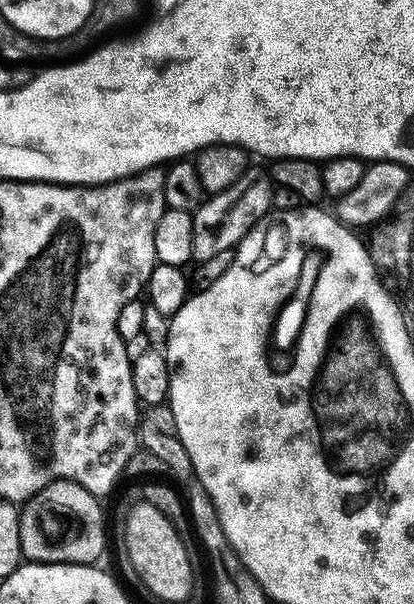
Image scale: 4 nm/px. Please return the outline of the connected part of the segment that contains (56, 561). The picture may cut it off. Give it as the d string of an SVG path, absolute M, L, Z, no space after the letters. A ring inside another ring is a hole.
M55 481L42 487L42 491L23 502L20 509L23 560L42 565L90 565L99 562L99 557L104 553L104 513L100 505L101 498L73 481Z

